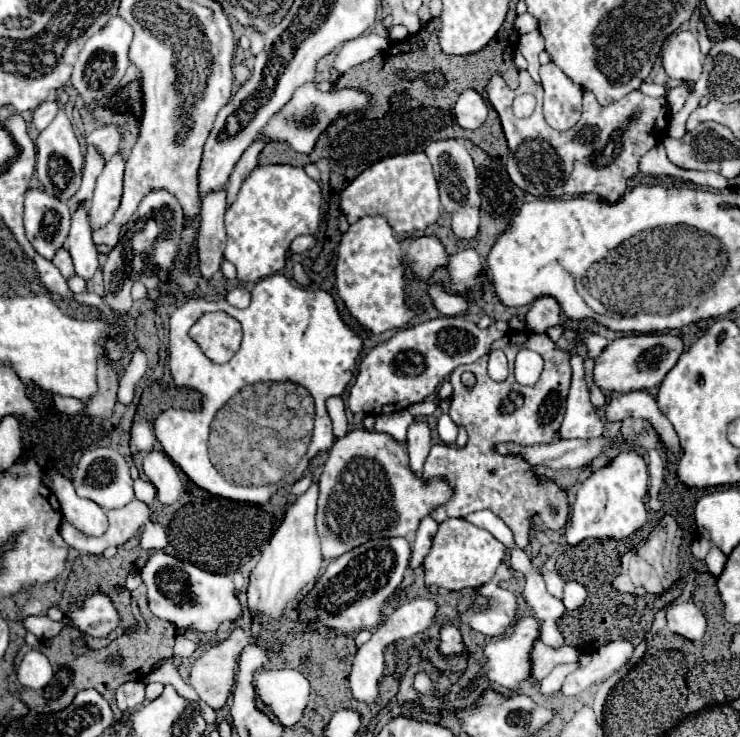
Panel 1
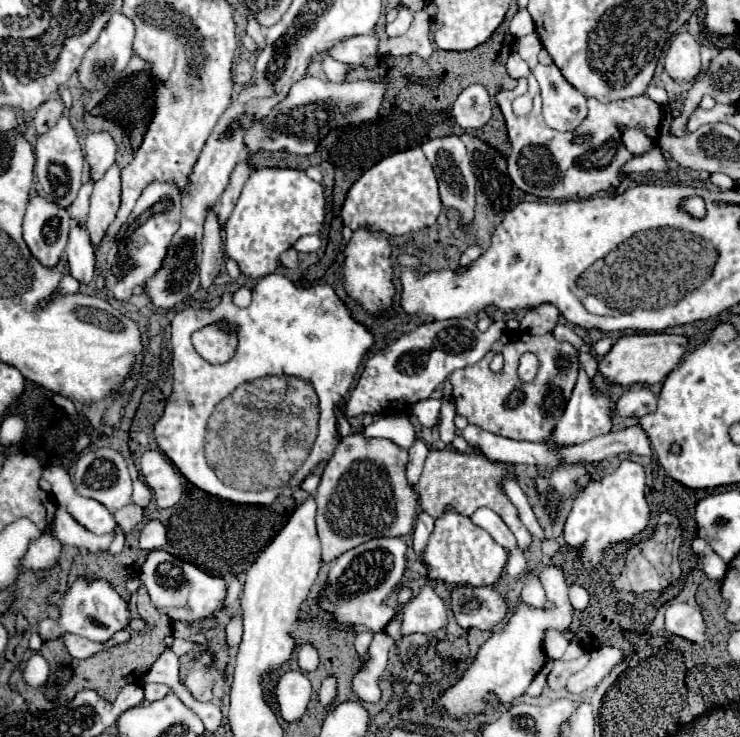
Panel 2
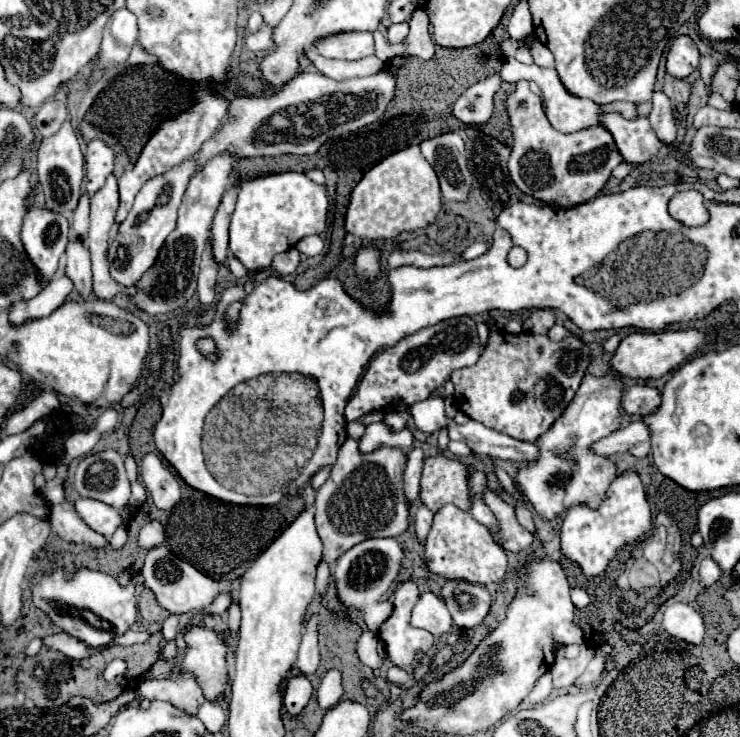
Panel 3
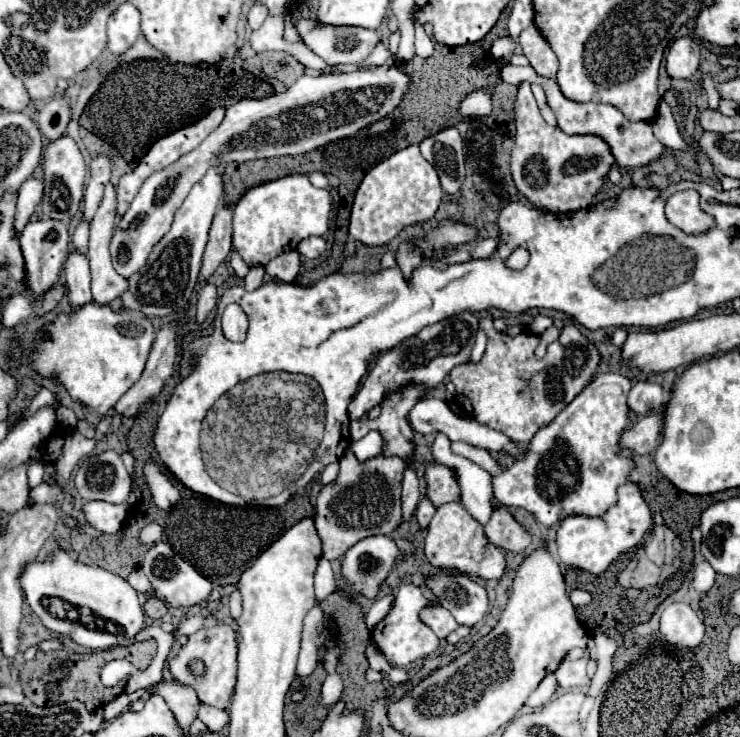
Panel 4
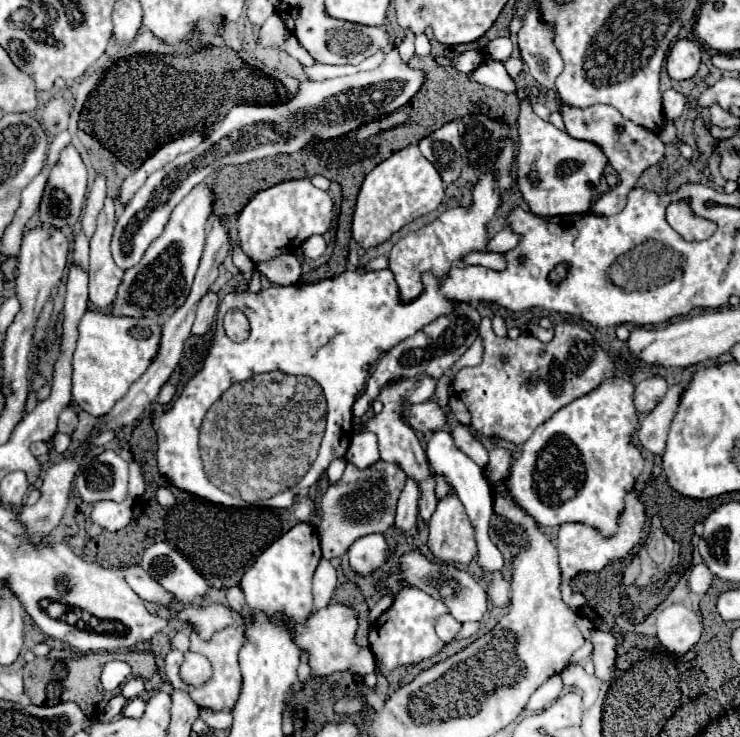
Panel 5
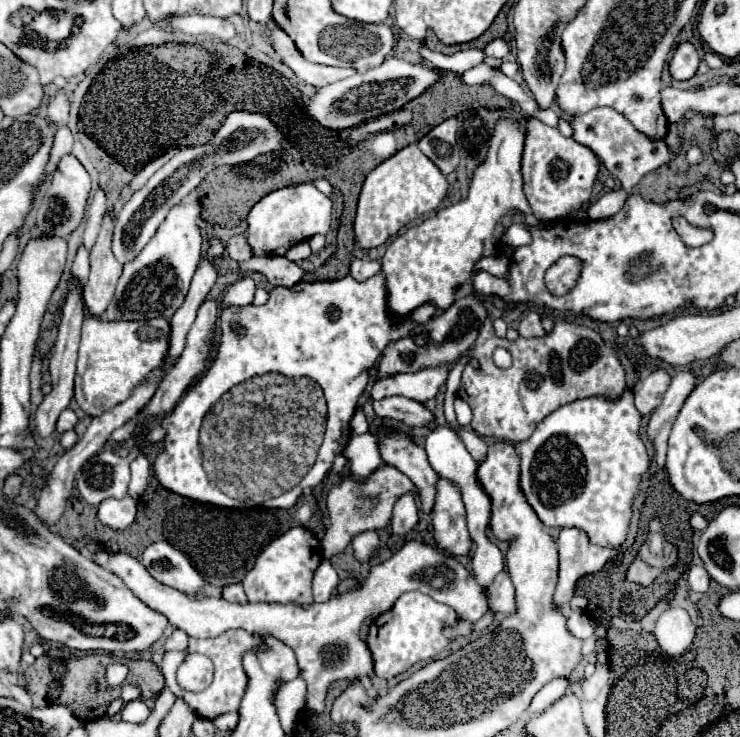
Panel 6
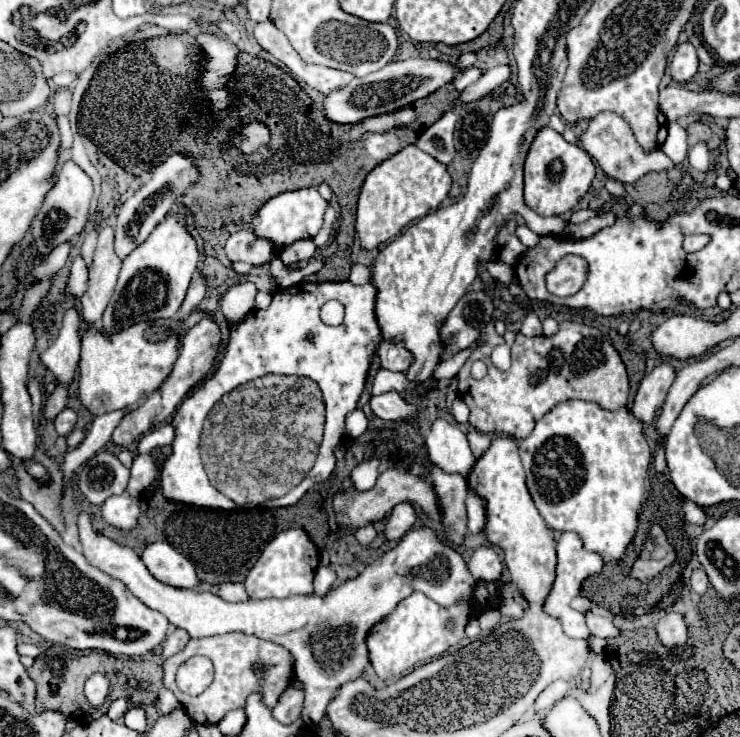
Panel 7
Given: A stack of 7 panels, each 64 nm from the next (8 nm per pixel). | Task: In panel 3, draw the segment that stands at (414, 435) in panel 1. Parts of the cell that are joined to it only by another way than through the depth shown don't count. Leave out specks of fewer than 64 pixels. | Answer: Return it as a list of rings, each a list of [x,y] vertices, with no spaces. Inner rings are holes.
[[[414,448],[408,454],[408,464],[404,470],[404,494],[410,504],[420,494],[420,476],[422,476],[422,450]]]

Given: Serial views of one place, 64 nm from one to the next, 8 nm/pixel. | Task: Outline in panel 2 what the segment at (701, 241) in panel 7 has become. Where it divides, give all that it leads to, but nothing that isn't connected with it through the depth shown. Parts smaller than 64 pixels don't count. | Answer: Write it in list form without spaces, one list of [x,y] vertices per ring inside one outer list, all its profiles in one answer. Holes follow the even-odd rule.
[[[690,196],[690,198],[684,198],[680,202],[680,208],[690,214],[692,218],[704,218],[706,214],[706,208],[704,208],[704,200],[700,196]]]

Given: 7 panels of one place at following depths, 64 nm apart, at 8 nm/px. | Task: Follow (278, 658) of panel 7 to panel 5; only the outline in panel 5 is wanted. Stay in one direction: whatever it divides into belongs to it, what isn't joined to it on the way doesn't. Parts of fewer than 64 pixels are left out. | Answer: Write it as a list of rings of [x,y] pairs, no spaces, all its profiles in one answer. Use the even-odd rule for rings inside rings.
[[[224,628],[220,632],[216,632],[208,642],[202,640],[200,636],[196,636],[194,632],[190,634],[190,650],[192,652],[200,652],[204,654],[212,668],[214,668],[214,674],[212,678],[208,680],[206,686],[202,688],[190,688],[188,684],[184,684],[182,680],[178,680],[178,666],[182,664],[182,654],[178,650],[170,650],[164,664],[166,664],[166,678],[170,680],[172,688],[174,690],[184,690],[186,694],[190,694],[190,698],[200,706],[200,708],[210,708],[210,710],[216,710],[216,712],[230,712],[240,696],[240,686],[242,686],[242,676],[240,676],[240,666],[238,666],[238,652],[240,648],[246,644],[246,634],[242,628]]]

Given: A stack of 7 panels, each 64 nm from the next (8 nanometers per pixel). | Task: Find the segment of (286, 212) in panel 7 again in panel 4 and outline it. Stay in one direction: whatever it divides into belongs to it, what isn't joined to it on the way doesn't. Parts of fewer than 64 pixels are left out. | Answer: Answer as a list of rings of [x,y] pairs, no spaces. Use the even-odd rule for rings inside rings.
[[[286,176],[250,188],[234,208],[232,246],[250,266],[264,266],[282,252],[292,252],[310,236],[324,236],[328,230],[332,198],[328,190],[310,184],[308,176]]]

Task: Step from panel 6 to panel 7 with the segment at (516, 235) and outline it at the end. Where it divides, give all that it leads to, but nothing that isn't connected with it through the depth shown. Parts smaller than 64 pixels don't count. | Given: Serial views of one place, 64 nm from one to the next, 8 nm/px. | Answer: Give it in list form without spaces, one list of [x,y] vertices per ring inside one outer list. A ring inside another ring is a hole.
[[[518,226],[516,234],[518,234],[518,238],[522,240],[522,244],[526,244],[528,248],[536,246],[536,244],[538,244],[538,240],[540,240],[540,236],[538,236],[536,232],[532,232],[528,226]]]

